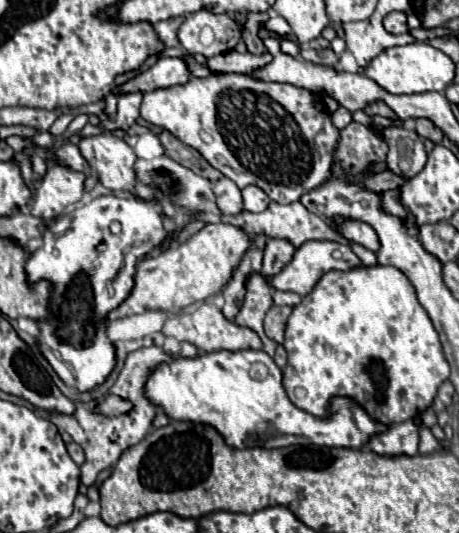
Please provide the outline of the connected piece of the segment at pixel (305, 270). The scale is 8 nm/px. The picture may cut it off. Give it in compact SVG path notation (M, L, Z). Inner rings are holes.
M309 240L295 250L293 260L287 264L287 268L283 268L283 272L267 278L267 284L281 292L297 292L297 294L305 296L313 290L313 286L325 272L351 270L357 266L361 266L361 260L357 258L357 254L351 250L349 244L339 244L339 242L329 242L329 240Z

